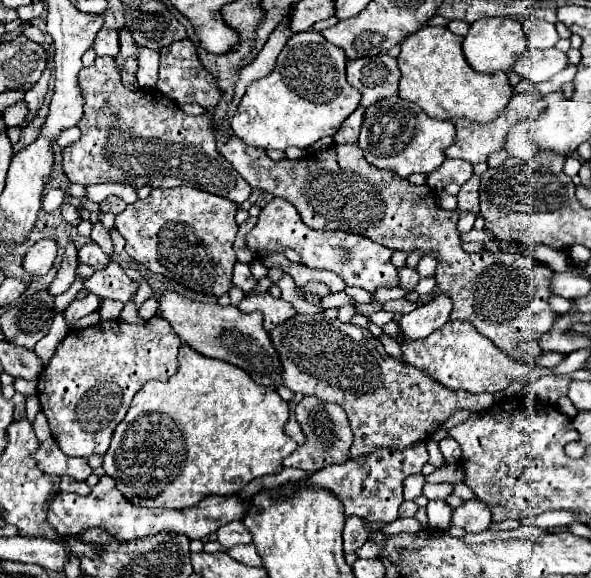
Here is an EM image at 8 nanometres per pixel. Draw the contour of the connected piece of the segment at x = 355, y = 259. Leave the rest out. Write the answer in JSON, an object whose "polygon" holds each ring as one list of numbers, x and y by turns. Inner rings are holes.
{"polygon":[[273,198,258,216,258,221,245,236,245,244,255,250,257,258,269,253,282,253,285,248,293,248,301,254,305,266,331,270,345,280,347,286,357,286,367,292,375,292,381,286,395,288,399,284,397,268,391,264,393,250,377,244,369,238,349,234,349,232,329,232,329,230,311,230,303,224,293,204,283,198]]}

